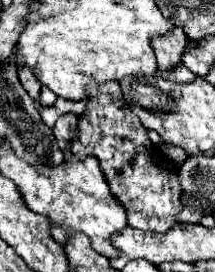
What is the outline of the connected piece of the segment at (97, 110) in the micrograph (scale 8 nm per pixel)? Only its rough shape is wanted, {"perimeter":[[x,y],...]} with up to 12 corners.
{"perimeter":[[91,82],[71,152],[99,160],[127,224],[177,222],[159,164],[119,84]]}

